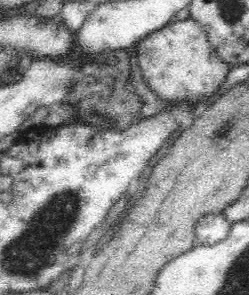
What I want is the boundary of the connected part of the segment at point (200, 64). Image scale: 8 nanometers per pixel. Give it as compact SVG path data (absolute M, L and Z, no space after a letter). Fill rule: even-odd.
M192 18L172 21L140 40L134 48L145 83L153 94L168 105L187 102L191 110L200 113L201 105L216 100L231 66L218 58L200 23Z

